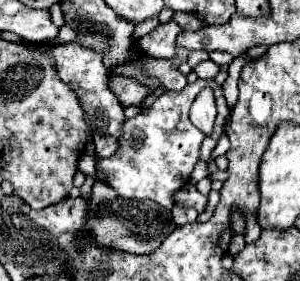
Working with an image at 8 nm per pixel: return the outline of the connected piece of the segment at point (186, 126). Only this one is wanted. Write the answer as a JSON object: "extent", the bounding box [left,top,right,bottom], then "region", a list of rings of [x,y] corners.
{"extent":[99,79,227,209],"region":[[[197,79],[183,91],[165,91],[161,97],[157,97],[147,113],[139,113],[133,119],[125,121],[119,155],[99,161],[101,171],[109,179],[109,185],[115,187],[115,191],[119,191],[123,199],[153,199],[165,209],[173,207],[171,197],[189,181],[189,175],[197,165],[201,141],[205,139],[205,135],[189,119],[189,107],[195,101],[195,95],[205,87],[211,87],[215,93],[217,119],[211,137],[219,139],[223,135],[223,125],[227,117],[227,101],[223,95],[223,87],[217,85],[213,79]]]}

